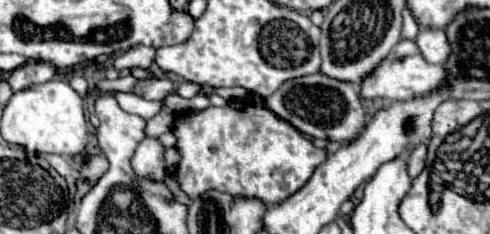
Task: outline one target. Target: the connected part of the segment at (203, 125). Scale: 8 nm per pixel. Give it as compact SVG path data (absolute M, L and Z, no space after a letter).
M228 103L224 107L208 107L198 113L176 115L174 135L178 139L176 149L182 155L176 177L180 187L188 193L190 199L196 199L208 189L218 189L230 195L246 195L258 197L266 205L276 205L296 193L314 173L314 169L326 161L326 151L316 149L310 139L306 139L296 127L288 125L288 121L276 117L270 109L246 103Z

